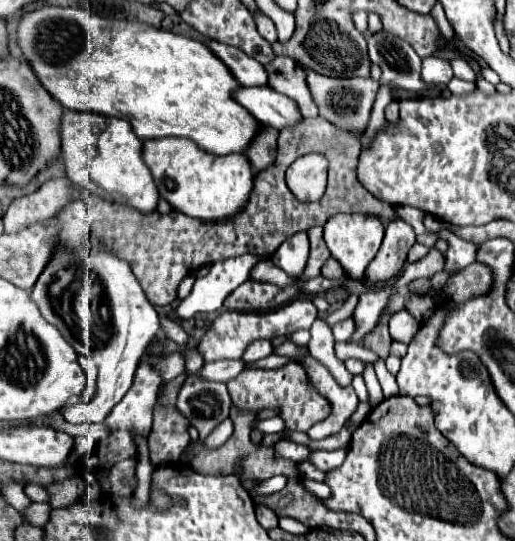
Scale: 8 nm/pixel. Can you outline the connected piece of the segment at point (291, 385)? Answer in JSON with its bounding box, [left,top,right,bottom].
[226,360,332,432]

